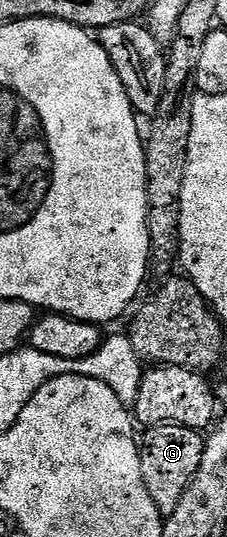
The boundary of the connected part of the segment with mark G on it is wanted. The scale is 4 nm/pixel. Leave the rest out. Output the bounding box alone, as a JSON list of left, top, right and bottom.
[140,426,207,516]

